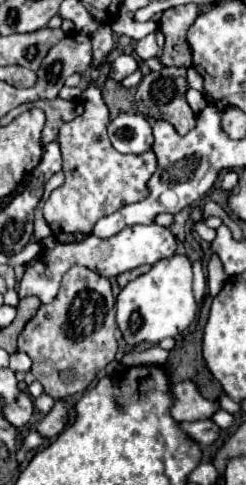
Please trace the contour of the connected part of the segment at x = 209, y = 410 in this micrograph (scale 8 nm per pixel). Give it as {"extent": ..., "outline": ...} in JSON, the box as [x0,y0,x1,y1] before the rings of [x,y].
{"extent":[171,381,219,421],"outline":[[[181,381],[173,385],[173,395],[175,395],[175,405],[171,409],[171,415],[175,421],[201,421],[201,419],[211,419],[219,409],[219,401],[217,401],[217,409],[215,403],[205,399],[199,393],[199,387],[195,381]]]}

